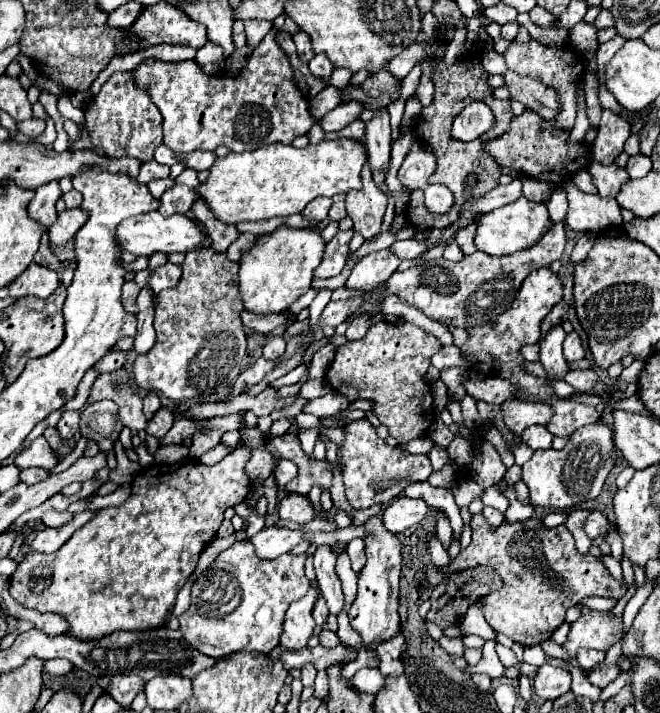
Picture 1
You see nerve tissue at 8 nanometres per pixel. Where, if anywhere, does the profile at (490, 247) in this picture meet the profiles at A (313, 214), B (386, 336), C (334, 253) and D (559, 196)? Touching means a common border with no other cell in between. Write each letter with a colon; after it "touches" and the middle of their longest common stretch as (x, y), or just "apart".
A: apart
B: apart
C: apart
D: touches (549, 215)

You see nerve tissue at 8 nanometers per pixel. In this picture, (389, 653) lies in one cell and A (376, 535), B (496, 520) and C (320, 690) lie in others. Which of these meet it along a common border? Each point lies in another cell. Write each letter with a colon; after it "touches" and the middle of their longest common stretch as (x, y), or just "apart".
A: touches (385, 641)
B: apart
C: apart

